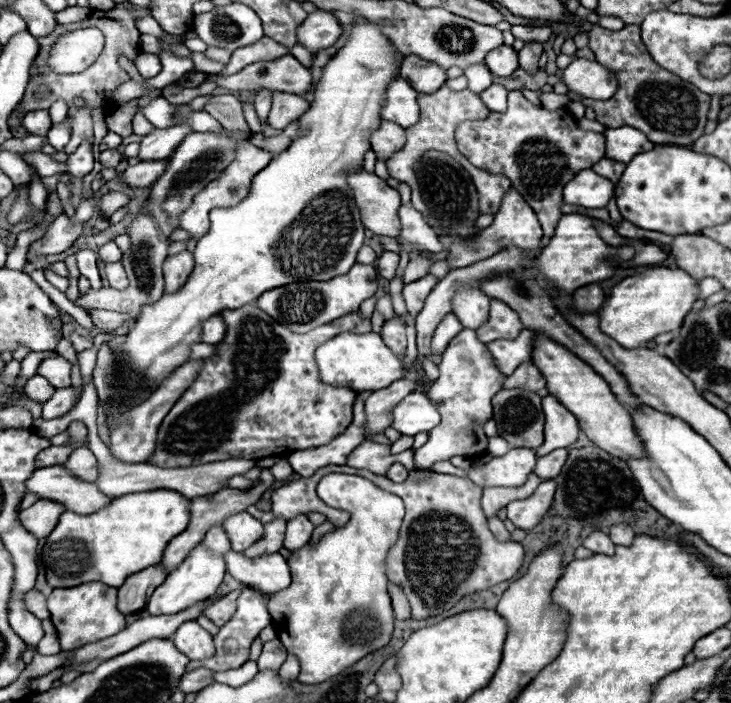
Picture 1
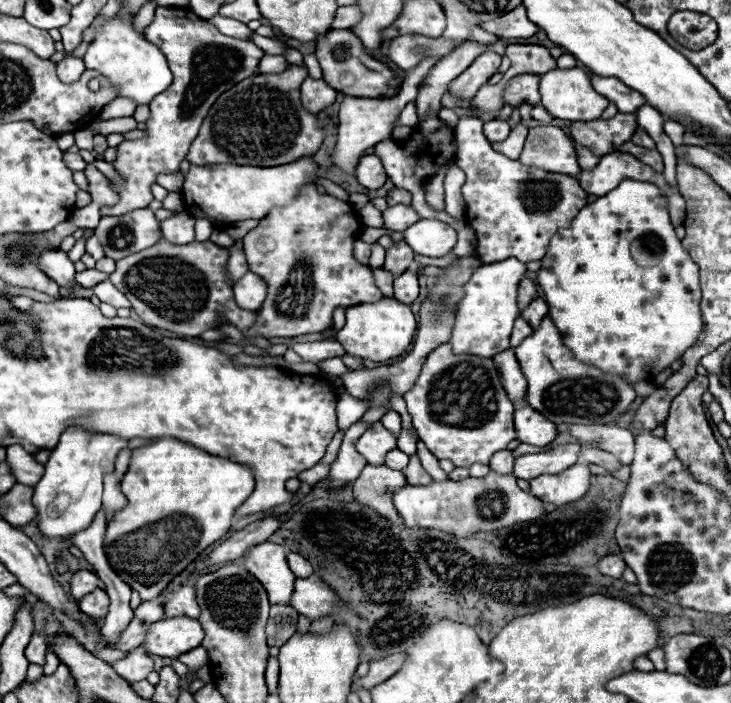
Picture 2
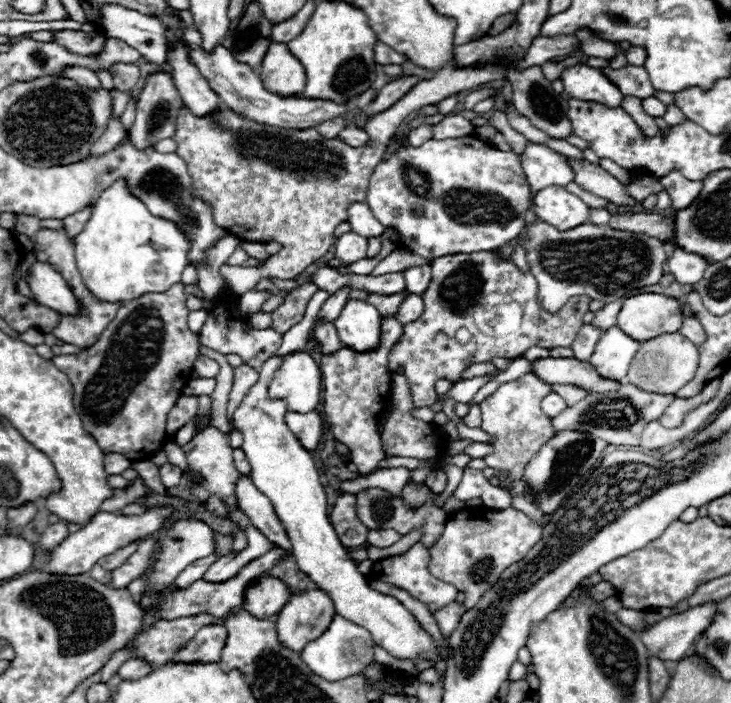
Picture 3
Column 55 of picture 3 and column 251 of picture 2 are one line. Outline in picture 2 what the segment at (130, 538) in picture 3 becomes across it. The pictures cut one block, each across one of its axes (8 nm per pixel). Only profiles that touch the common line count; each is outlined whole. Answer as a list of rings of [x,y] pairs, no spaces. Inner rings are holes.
[[[264,542],[252,546],[252,550],[246,552],[244,560],[248,572],[254,574],[266,588],[270,604],[290,606],[296,576],[286,564],[286,550],[278,544]]]

